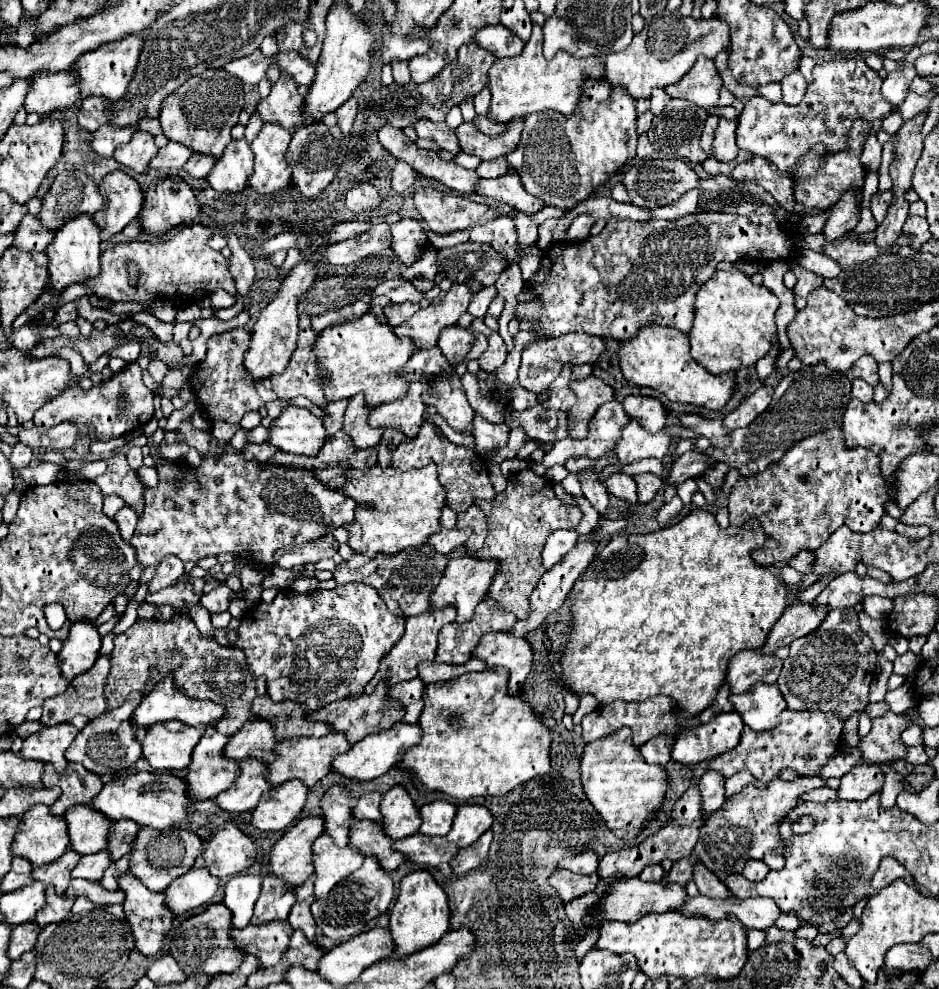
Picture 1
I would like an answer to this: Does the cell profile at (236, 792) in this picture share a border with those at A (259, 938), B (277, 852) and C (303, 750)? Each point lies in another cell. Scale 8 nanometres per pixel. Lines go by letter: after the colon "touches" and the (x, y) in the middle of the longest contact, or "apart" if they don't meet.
A: apart
B: apart
C: touches (265, 778)

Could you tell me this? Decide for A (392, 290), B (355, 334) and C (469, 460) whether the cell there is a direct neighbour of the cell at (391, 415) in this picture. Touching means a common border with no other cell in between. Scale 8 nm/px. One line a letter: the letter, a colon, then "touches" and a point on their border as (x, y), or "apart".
A: apart
B: touches (394, 399)
C: touches (418, 431)

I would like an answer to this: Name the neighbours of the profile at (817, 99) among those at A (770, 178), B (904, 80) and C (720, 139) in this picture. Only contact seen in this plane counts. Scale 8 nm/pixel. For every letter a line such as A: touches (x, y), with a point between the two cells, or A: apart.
A: touches (775, 165)
B: touches (884, 96)
C: touches (736, 133)

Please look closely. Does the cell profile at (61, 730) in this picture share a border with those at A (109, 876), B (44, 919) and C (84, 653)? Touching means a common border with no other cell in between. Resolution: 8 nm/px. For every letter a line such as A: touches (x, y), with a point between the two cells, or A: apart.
A: apart
B: apart
C: apart

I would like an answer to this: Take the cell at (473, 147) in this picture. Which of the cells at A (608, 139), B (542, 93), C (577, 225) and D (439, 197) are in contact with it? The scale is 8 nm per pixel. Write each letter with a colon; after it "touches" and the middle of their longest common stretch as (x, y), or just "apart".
A: touches (519, 139)
B: touches (514, 119)
C: apart
D: apart

